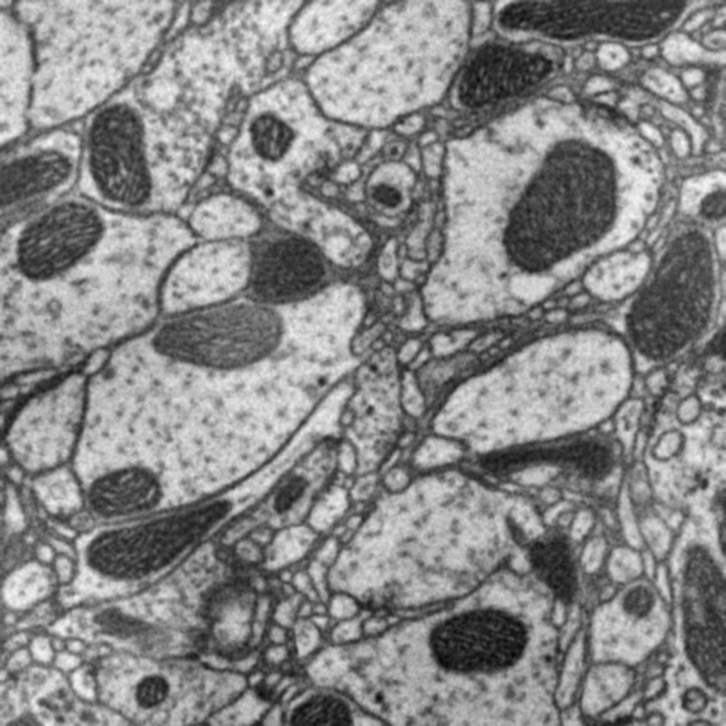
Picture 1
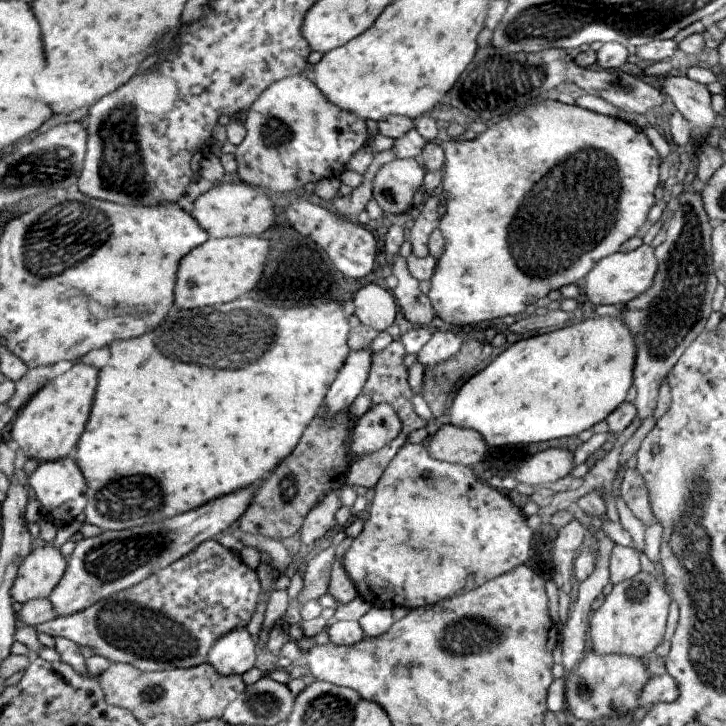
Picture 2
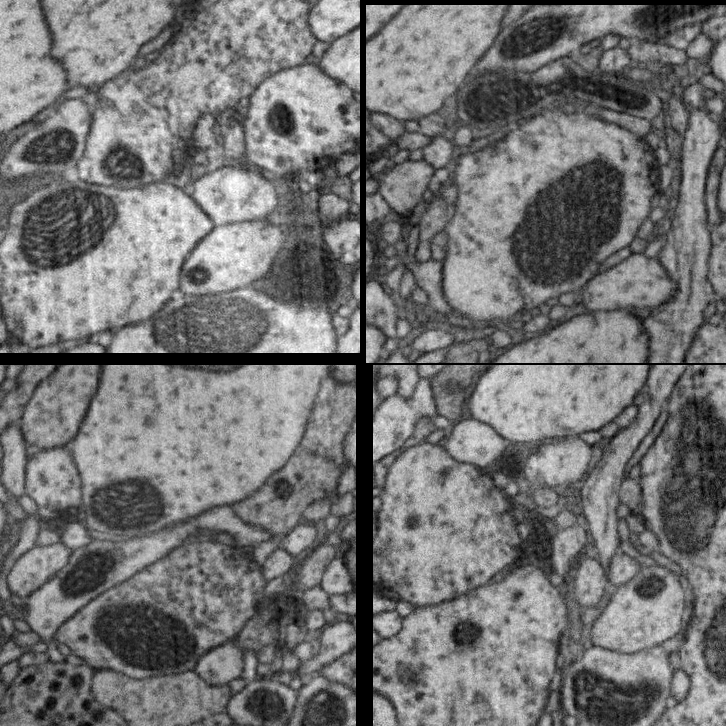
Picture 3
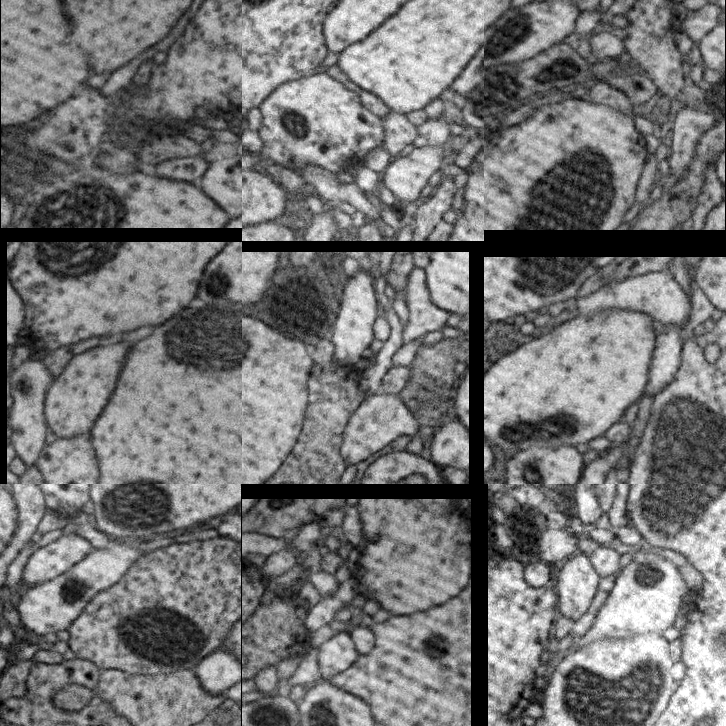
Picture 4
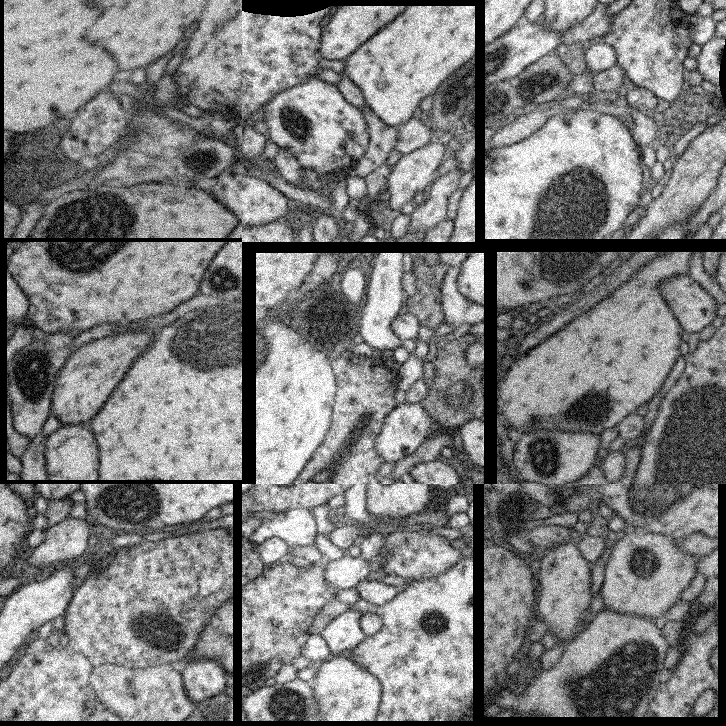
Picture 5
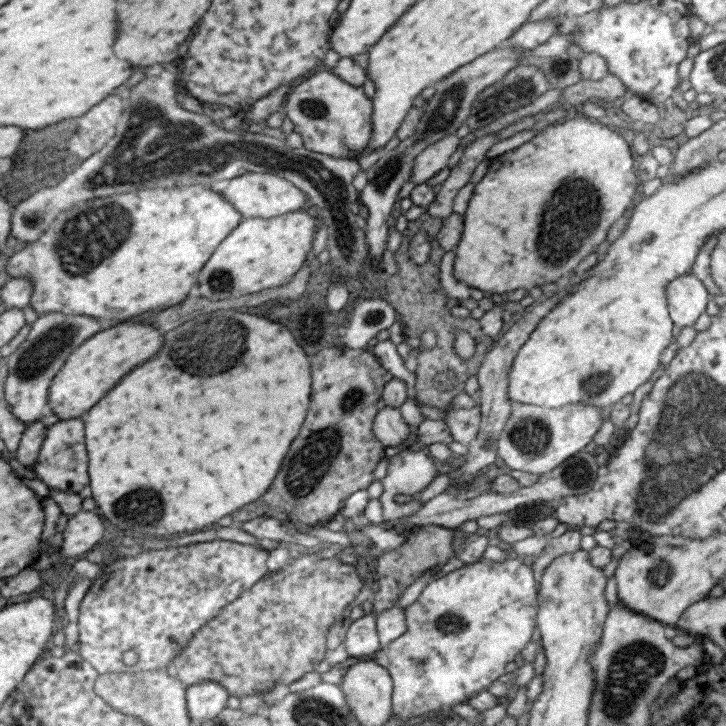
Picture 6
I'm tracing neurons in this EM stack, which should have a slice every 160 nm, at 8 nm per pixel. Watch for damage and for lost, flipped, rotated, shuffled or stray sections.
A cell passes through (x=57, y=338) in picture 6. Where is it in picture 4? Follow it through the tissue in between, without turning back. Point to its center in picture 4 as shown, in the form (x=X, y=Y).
(x=28, y=382)

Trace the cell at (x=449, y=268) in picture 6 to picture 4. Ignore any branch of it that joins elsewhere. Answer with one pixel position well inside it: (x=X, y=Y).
(x=424, y=317)

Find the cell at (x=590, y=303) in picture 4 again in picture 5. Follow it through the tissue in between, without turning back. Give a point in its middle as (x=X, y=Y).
(x=694, y=308)

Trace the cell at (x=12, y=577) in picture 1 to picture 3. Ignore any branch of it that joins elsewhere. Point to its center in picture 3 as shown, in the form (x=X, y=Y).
(x=40, y=564)

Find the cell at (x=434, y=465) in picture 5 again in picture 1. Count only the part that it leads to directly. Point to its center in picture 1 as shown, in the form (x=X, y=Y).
(x=439, y=538)

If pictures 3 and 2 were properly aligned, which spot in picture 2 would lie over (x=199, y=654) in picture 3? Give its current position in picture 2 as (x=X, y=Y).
(x=207, y=652)

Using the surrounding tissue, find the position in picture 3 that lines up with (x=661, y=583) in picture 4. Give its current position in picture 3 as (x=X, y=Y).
(x=668, y=584)

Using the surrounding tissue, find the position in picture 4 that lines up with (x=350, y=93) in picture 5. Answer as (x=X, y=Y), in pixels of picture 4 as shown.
(x=358, y=86)

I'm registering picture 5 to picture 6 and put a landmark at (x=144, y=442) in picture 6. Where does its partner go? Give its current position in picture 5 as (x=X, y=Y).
(x=150, y=438)

